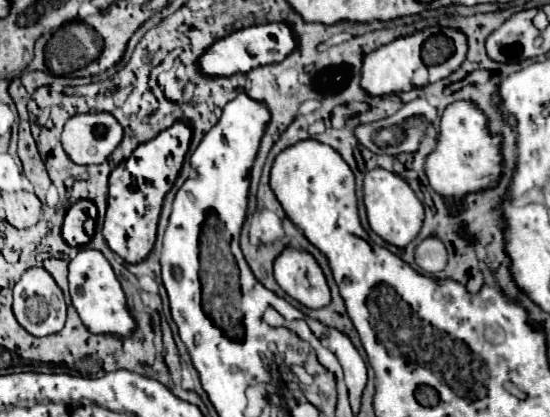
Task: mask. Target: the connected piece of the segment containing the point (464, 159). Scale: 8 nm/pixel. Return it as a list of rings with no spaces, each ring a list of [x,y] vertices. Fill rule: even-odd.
[[[463,99],[449,103],[441,115],[437,145],[425,157],[425,175],[431,189],[445,197],[449,207],[455,207],[469,193],[497,187],[503,171],[502,140],[502,135],[489,133],[487,115],[475,103]]]

